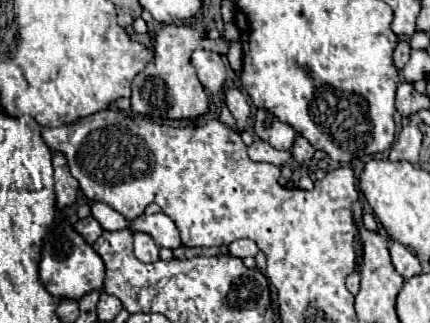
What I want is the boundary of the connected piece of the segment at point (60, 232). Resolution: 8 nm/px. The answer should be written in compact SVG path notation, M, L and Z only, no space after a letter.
M69 219L53 225L43 243L43 257L39 265L39 279L53 297L79 301L85 293L101 289L105 279L105 265L99 253L73 229Z

